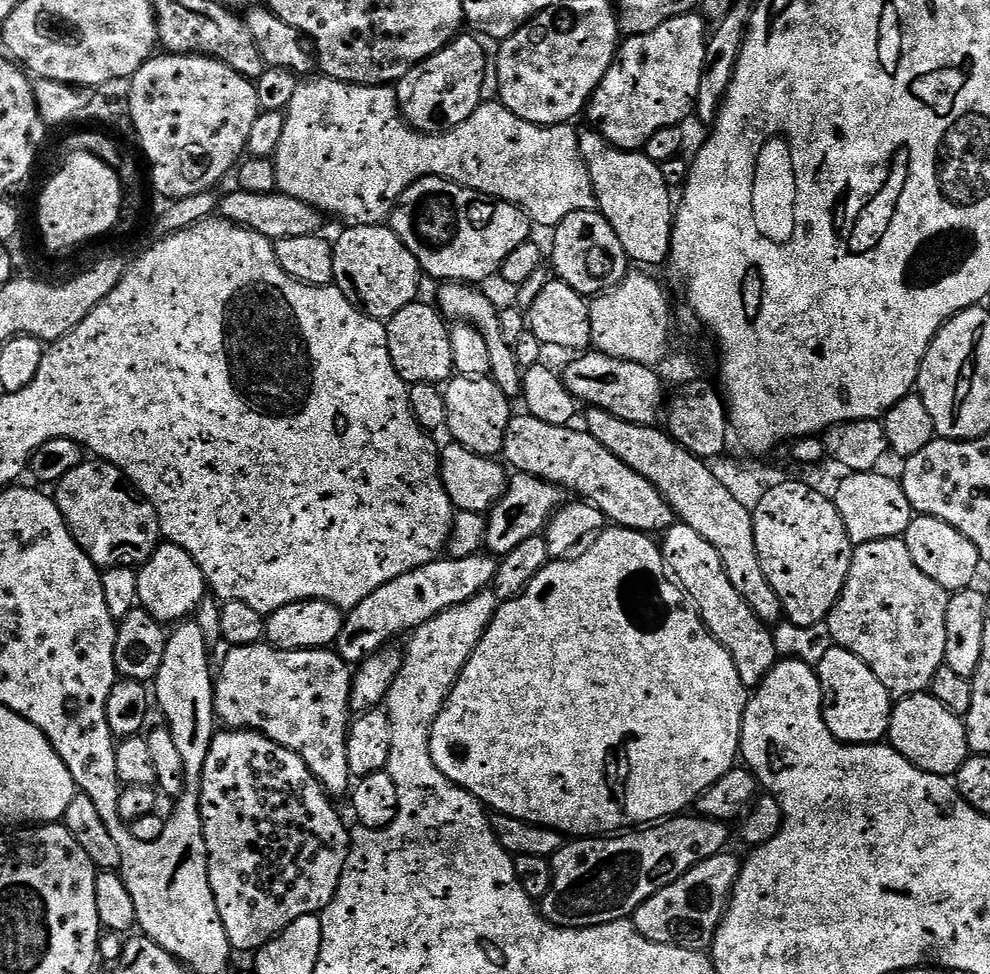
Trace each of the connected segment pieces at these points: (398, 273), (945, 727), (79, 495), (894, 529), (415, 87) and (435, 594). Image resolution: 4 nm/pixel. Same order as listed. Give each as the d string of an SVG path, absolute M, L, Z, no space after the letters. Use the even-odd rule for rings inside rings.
M384 224L374 226L348 226L340 237L335 237L334 286L342 290L347 300L361 312L381 322L391 320L398 310L413 303L420 292L422 273L420 264L406 250L404 243Z
M915 692L912 696L905 696L893 703L886 740L895 752L905 756L914 766L949 778L955 777L956 771L968 761L970 755L965 721L946 710L946 706L942 706L942 702L938 702L938 698L934 698L928 692Z
M99 458L85 459L83 464L74 466L66 478L62 478L54 488L54 499L62 518L68 524L78 546L88 555L96 567L139 569L156 552L162 543L160 519L151 502L126 478L118 466L107 464Z
M883 471L848 472L845 480L836 488L834 503L842 522L846 526L846 534L851 538L853 545L874 542L875 540L895 540L903 537L904 531L910 526L914 515L910 506L910 498L906 498L904 485L899 479L892 476L883 476Z
M457 35L442 50L438 50L430 58L421 60L405 74L395 85L396 97L400 103L400 114L407 120L411 128L418 132L434 133L449 132L451 128L457 128L482 102L480 91L484 88L484 75L490 72L490 56L484 53L484 48L475 40L477 37Z
M477 554L466 558L448 556L426 562L390 582L378 586L374 594L366 594L358 606L347 609L342 634L338 634L334 651L349 664L359 666L382 648L393 643L395 636L411 633L444 612L470 602L478 594L489 591L496 577L500 560L491 554Z

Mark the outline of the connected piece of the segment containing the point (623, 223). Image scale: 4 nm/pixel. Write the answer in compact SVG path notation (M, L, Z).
M595 130L579 133L582 158L592 179L598 211L614 226L618 242L626 250L629 261L640 264L660 264L669 259L672 251L672 221L674 192L669 188L660 165L643 151L627 152L613 148Z

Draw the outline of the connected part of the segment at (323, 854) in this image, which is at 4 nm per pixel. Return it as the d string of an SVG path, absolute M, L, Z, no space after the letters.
M220 730L212 739L210 754L206 754L206 766L203 774L200 775L198 785L200 794L200 813L204 819L204 837L206 838L206 850L208 851L208 877L210 878L210 890L214 894L214 902L218 906L218 914L222 914L222 926L226 926L226 938L230 938L233 949L237 953L255 953L264 944L270 943L273 939L284 932L295 919L303 915L314 915L323 912L324 907L332 901L334 894L340 885L342 870L346 866L348 849L350 847L350 832L340 821L336 813L333 801L324 790L319 778L302 762L294 750L286 746L278 746L270 738L266 738L260 732L249 732L247 730Z

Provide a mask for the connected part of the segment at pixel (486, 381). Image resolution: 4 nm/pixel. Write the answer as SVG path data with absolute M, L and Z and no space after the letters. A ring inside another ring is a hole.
M453 375L443 394L448 415L446 428L452 431L451 439L466 446L466 450L474 450L474 454L499 457L504 450L508 423L514 415L514 409L508 405L511 404L510 398L500 389L499 383L488 376Z

